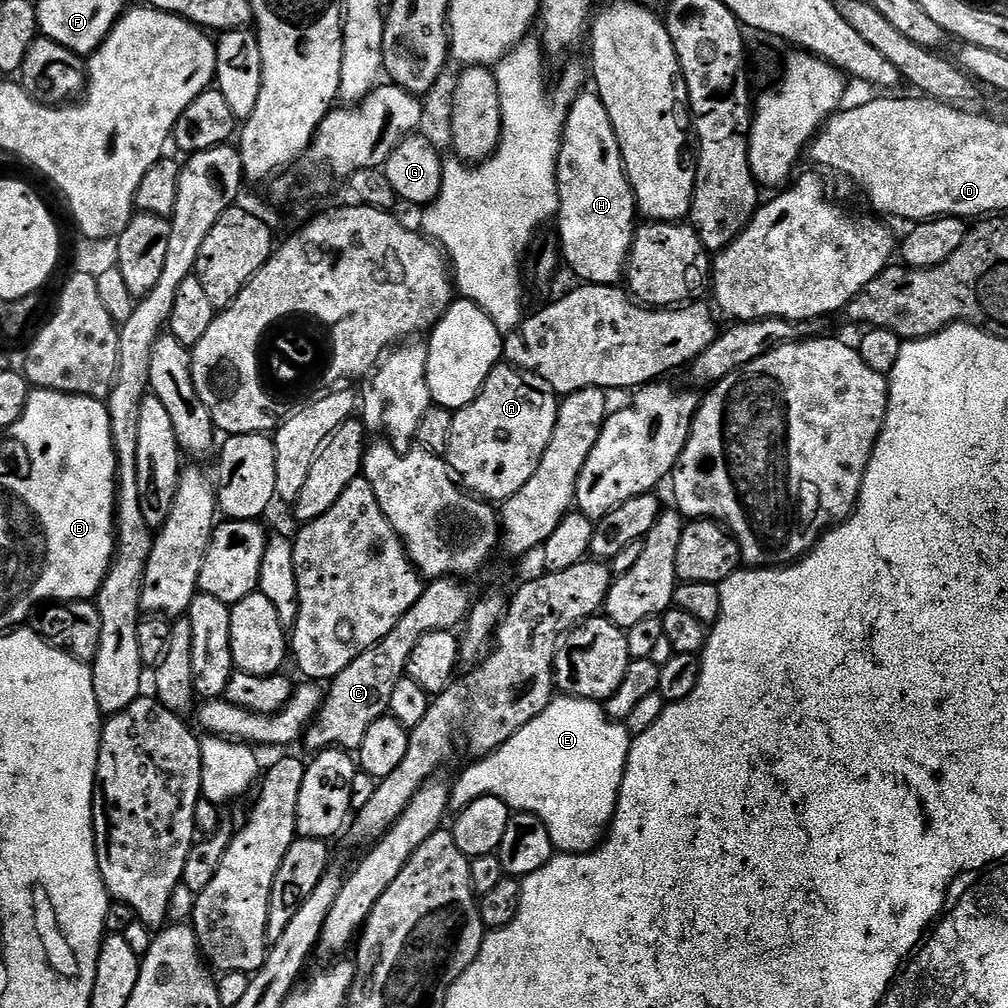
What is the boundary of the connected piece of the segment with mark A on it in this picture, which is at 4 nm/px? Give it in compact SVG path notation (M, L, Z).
M489 371L474 402L453 415L446 463L469 493L489 502L503 502L518 494L538 470L560 406L551 391L535 386L540 387L519 371Z

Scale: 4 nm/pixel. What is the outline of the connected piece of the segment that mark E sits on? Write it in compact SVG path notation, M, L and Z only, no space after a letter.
M560 694L549 702L546 710L542 710L542 714L538 714L538 718L534 718L529 724L522 726L522 730L518 730L518 734L514 734L514 738L510 738L505 742L498 751L490 752L487 756L472 762L472 765L457 780L454 780L452 784L452 797L450 798L448 807L453 813L459 814L462 810L466 810L466 806L470 806L470 802L474 802L483 796L493 796L501 800L503 804L507 804L509 809L516 812L529 812L537 816L546 826L546 830L550 830L552 847L557 853L590 852L604 839L616 813L622 778L626 770L626 762L628 761L629 747L630 733L627 727L623 723L610 719L603 703L594 700L578 700L575 696Z

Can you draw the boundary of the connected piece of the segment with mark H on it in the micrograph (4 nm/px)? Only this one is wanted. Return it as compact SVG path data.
M595 91L581 92L568 112L556 163L556 185L560 199L559 251L563 263L565 260L572 267L577 281L619 285L632 254L638 209L610 114L606 114L606 106Z

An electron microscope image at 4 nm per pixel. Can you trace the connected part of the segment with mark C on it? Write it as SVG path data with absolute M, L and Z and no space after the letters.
M456 578L432 580L425 587L418 602L410 606L398 626L394 626L394 630L390 630L384 640L379 640L373 648L354 658L354 662L350 662L350 666L346 666L346 670L342 670L342 674L338 674L327 685L324 703L320 705L320 712L304 733L302 744L312 748L313 753L323 752L325 748L359 750L362 738L366 738L366 730L370 730L372 723L388 712L394 686L398 686L398 682L405 679L408 659L418 638L434 630L451 632L467 621L474 596L468 593L464 584L467 583Z

